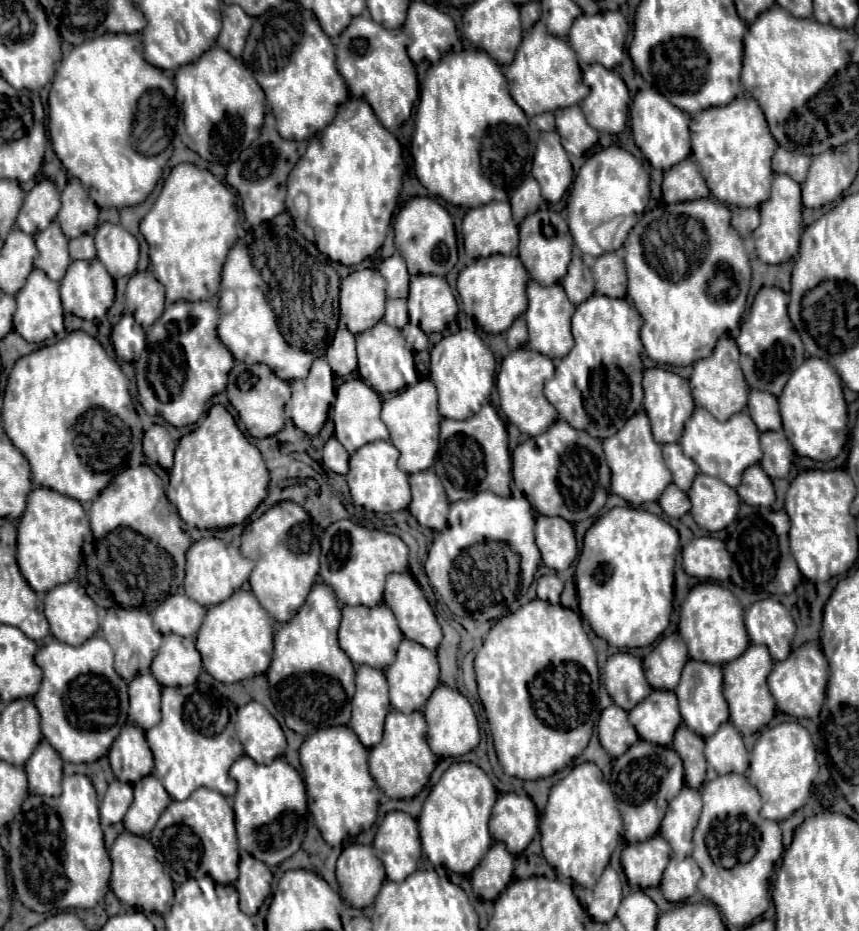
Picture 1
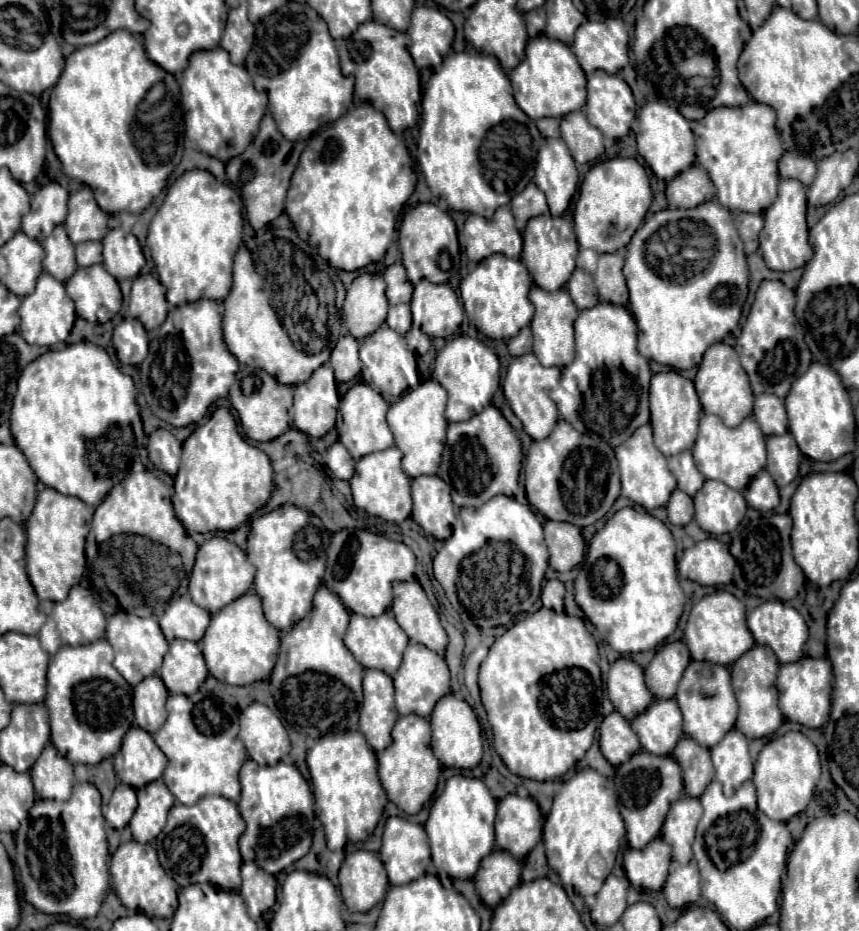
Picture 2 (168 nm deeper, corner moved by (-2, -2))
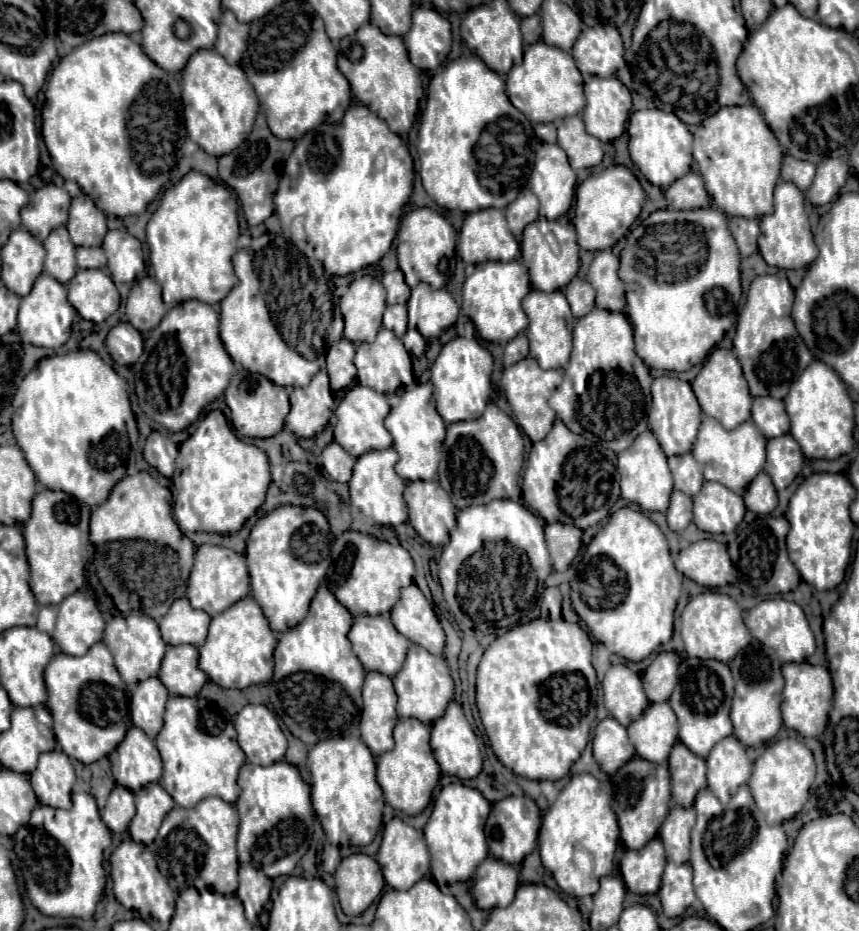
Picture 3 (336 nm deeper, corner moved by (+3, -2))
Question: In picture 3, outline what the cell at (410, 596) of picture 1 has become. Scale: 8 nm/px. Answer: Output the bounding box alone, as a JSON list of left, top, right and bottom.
[392,585,446,655]

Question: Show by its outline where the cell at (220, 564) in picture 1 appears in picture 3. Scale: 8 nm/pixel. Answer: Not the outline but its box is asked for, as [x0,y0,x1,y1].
[186,545,250,617]

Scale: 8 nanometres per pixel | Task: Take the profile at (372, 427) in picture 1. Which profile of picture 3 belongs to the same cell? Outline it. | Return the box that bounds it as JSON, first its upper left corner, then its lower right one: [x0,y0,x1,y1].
[334,385,392,457]

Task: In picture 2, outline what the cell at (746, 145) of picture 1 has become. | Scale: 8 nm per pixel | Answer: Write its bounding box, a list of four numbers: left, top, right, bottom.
[691,101,783,213]

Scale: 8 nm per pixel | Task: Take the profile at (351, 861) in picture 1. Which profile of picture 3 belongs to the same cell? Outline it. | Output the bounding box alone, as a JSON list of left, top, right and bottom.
[334,853,384,915]

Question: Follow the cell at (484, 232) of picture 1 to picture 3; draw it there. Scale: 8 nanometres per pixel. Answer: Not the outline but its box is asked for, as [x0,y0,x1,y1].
[456,209,518,263]

